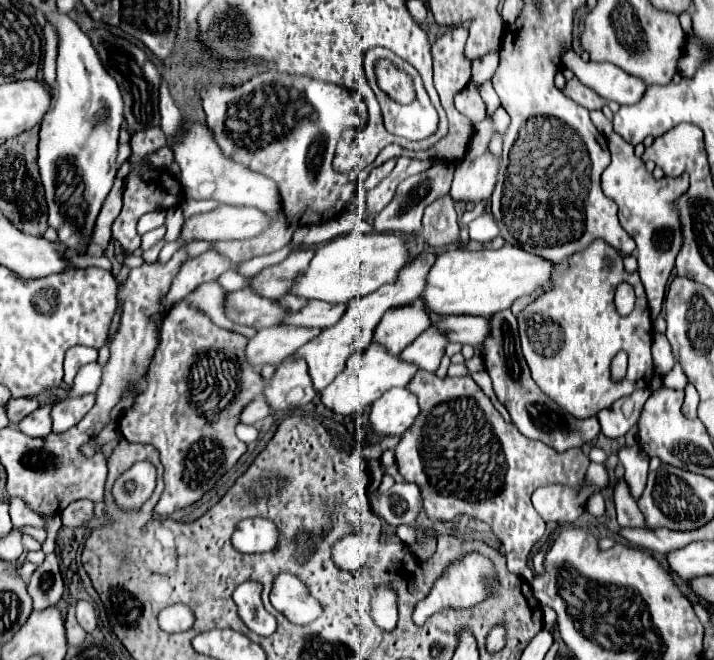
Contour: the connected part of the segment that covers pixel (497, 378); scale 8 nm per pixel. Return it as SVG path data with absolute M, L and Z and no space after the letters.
M503 310L499 314L491 316L491 334L483 342L485 346L485 368L493 380L495 394L499 402L509 410L511 422L519 428L521 434L525 434L531 440L541 440L547 446L551 446L557 452L565 452L571 448L581 448L595 440L601 432L597 416L591 418L575 418L573 414L567 414L561 406L551 402L539 386L529 376L529 366L521 354L519 346L519 330L517 330L517 318L511 314L511 310Z

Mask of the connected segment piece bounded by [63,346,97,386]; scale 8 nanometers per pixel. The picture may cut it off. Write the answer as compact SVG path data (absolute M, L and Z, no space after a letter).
M73 346L71 350L67 350L65 354L65 384L73 384L77 372L81 366L97 362L97 350L95 348L87 348L87 346Z

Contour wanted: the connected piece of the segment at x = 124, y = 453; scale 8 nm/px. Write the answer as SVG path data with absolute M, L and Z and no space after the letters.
M121 440L111 458L109 458L109 476L121 476L129 466L133 466L135 462L141 460L149 460L153 466L157 464L157 472L163 468L159 466L159 452L153 446L145 446L145 444L131 444L127 440Z

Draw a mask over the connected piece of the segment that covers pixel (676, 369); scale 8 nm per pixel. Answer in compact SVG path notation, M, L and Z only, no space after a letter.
M675 362L675 366L673 366L667 374L661 376L661 382L663 382L665 388L685 388L685 384L687 384L689 380L687 380L683 368Z

